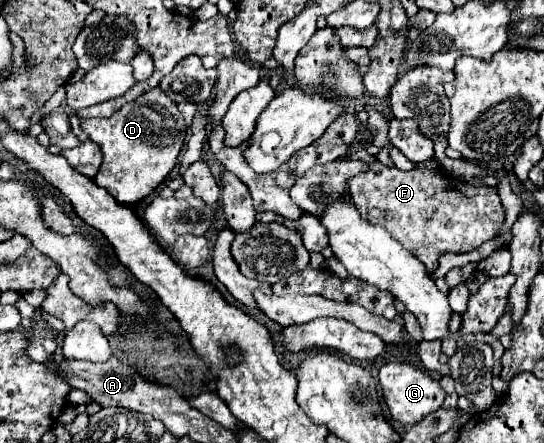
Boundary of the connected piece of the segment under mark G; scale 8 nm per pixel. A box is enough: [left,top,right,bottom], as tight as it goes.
[380,363,444,425]

